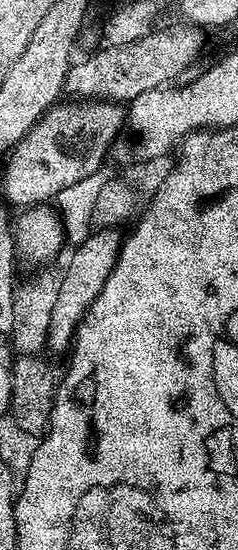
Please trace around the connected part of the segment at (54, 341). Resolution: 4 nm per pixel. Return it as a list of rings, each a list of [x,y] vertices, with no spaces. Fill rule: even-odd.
[[[104,227],[92,230],[85,242],[78,244],[67,263],[67,272],[62,273],[56,293],[56,305],[49,320],[47,333],[48,348],[66,352],[72,346],[75,331],[87,308],[93,305],[97,293],[105,289],[105,281],[109,281],[109,273],[113,273],[113,265],[119,256],[121,235],[115,227]],[[67,347],[67,348],[66,348]]]

